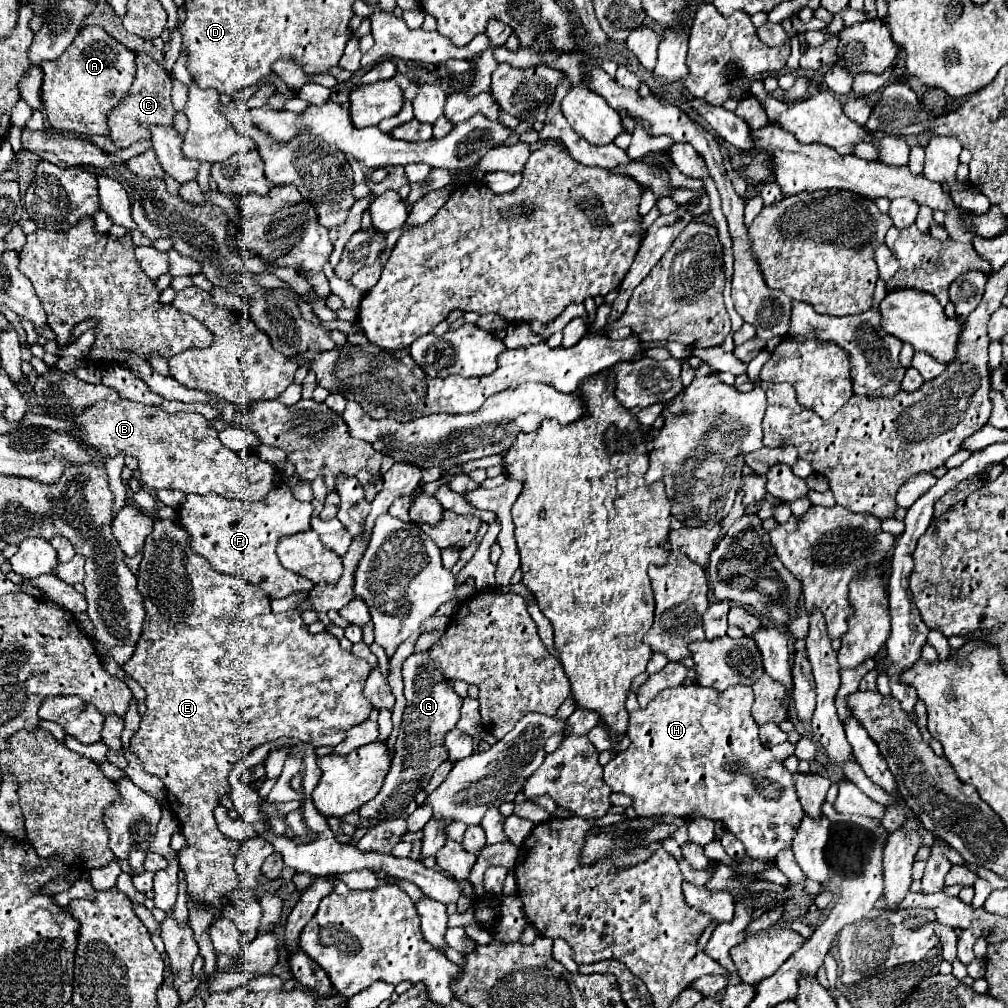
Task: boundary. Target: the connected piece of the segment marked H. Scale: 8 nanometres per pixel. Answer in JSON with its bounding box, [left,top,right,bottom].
[604,684,804,860]

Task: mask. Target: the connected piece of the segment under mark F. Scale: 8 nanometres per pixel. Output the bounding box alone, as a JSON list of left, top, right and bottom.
[176,484,314,598]

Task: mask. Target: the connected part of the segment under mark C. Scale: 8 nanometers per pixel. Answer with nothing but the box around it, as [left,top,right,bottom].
[108,54,176,148]

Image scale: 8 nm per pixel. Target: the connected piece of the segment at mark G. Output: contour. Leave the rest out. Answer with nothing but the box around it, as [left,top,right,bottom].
[358,652,462,822]

